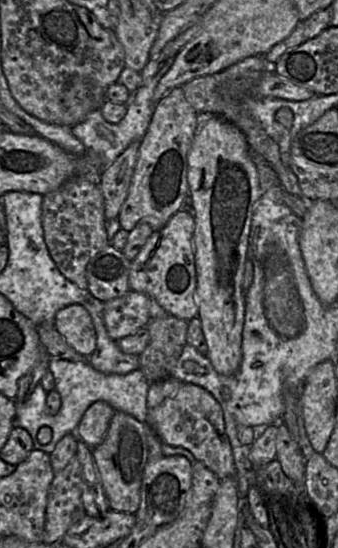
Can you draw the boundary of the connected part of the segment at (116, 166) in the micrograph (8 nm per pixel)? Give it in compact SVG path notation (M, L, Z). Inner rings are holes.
M141 140L132 142L101 174L104 215L107 221L118 218L127 198Z

